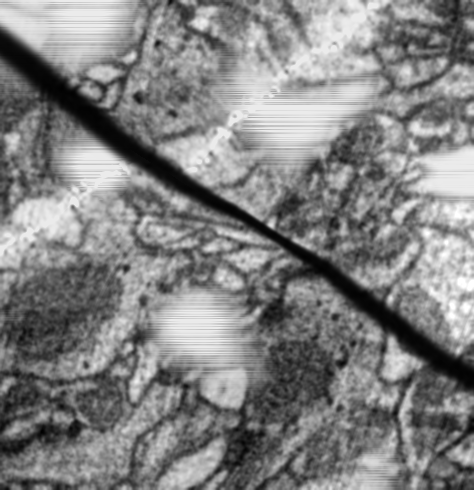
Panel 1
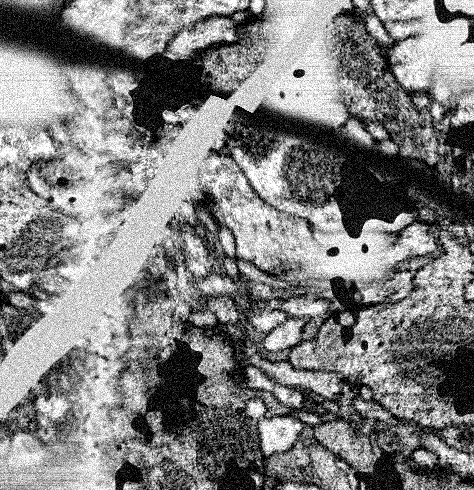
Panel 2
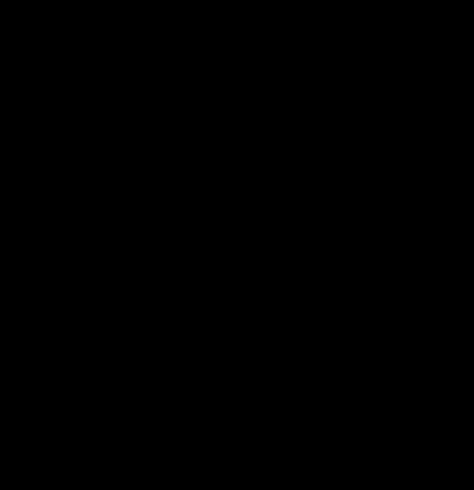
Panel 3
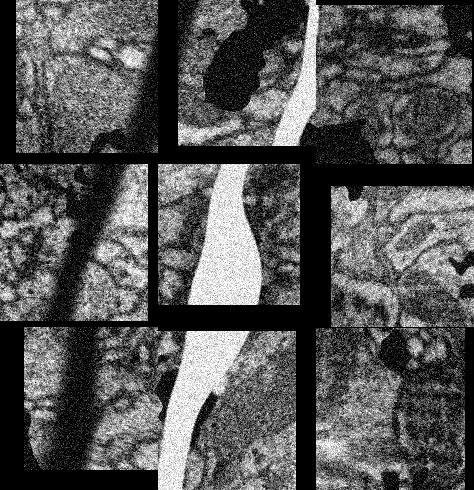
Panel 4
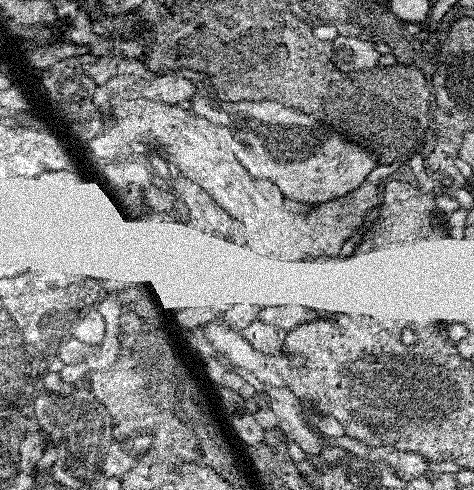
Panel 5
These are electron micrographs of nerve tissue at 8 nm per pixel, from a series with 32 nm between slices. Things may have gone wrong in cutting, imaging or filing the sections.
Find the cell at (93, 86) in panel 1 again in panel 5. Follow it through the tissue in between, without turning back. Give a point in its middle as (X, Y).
(350, 54)

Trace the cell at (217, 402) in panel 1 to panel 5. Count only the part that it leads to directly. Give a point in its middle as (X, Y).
(245, 429)

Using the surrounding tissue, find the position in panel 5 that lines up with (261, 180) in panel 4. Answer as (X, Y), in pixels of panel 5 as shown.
(163, 152)

